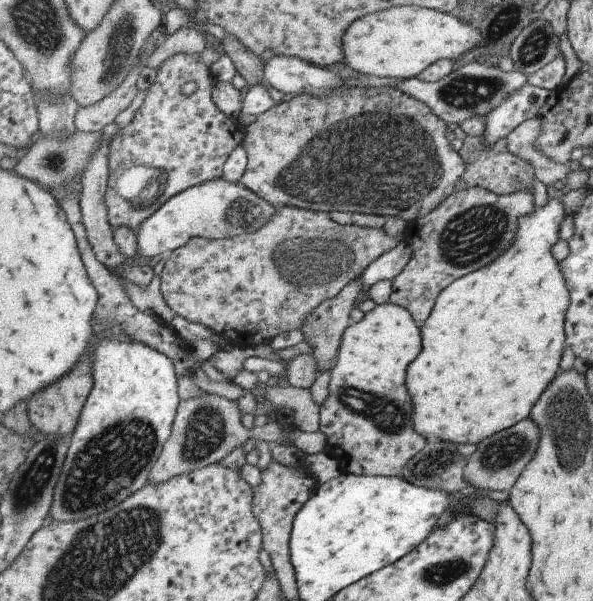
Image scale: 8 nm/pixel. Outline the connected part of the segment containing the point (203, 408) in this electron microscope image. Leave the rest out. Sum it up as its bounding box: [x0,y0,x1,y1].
[149,393,329,486]

